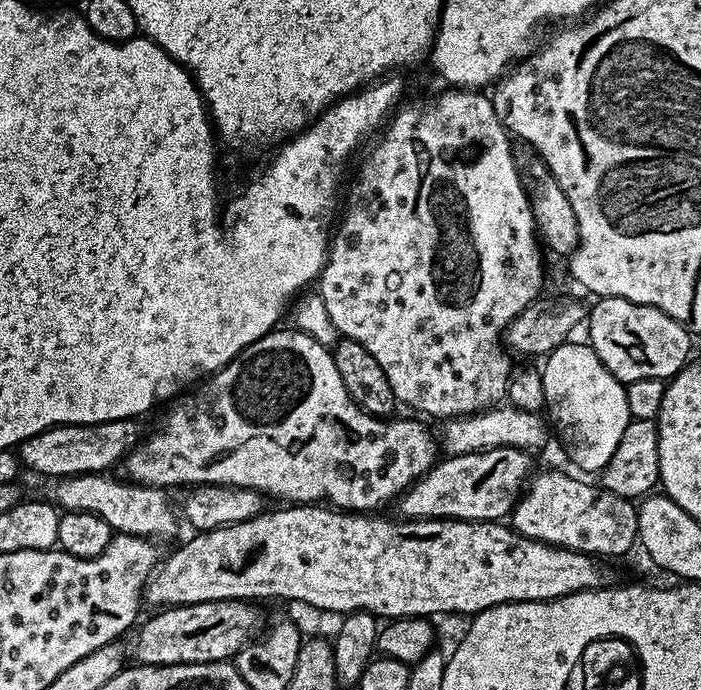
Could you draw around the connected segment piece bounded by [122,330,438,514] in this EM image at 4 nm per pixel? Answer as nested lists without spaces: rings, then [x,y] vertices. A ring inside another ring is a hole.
[[[273,330],[266,333],[262,338],[258,338],[253,344],[242,349],[225,368],[218,369],[203,382],[197,383],[187,394],[181,395],[171,405],[171,407],[173,406],[172,413],[161,422],[160,429],[157,432],[150,433],[148,437],[145,435],[123,457],[122,465],[124,464],[125,470],[128,471],[126,473],[127,479],[134,484],[147,484],[153,488],[165,490],[171,489],[171,484],[184,484],[183,486],[229,484],[235,488],[252,488],[255,492],[259,492],[268,498],[277,496],[280,502],[291,502],[293,505],[327,502],[340,510],[368,514],[379,509],[376,508],[379,504],[388,504],[392,499],[393,503],[397,498],[404,495],[404,492],[413,482],[422,479],[431,470],[438,459],[438,453],[436,453],[438,440],[437,437],[436,440],[432,437],[432,432],[426,425],[419,424],[416,420],[381,418],[371,416],[369,412],[363,412],[350,398],[346,386],[342,386],[342,377],[338,374],[338,366],[334,366],[334,358],[325,345],[319,344],[317,340],[299,330],[280,331]]]

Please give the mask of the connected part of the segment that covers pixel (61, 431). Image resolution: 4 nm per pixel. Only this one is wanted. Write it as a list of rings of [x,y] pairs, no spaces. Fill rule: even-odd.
[[[135,419],[111,420],[101,424],[56,424],[42,430],[18,445],[21,465],[40,476],[63,478],[104,474],[112,463],[119,461],[137,443],[141,435]]]

